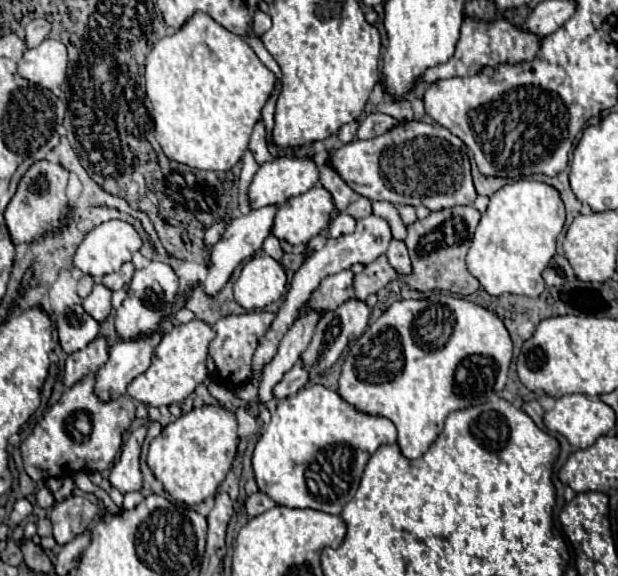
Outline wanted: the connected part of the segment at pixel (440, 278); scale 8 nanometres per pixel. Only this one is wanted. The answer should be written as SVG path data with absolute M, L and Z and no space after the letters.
M455 207L455 209L441 209L431 213L427 219L417 219L407 229L411 229L411 241L407 241L407 247L411 247L411 263L413 263L413 275L411 277L399 277L413 289L421 293L435 291L449 291L461 297L473 295L479 291L479 281L467 273L465 267L465 255L471 245L471 237L475 233L475 227L481 219L481 213L473 207Z

